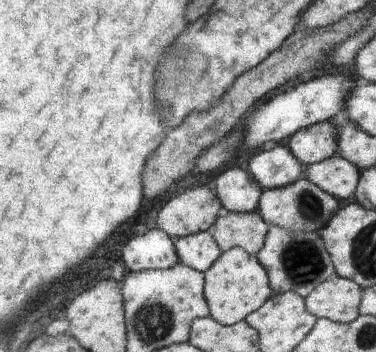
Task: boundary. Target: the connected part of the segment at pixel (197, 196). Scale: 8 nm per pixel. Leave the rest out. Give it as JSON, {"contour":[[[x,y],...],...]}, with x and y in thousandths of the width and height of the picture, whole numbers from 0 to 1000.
{"contour":[[[521,528],[439,580],[423,597],[415,636],[465,688],[505,665],[561,656],[585,591],[590,580],[559,534]]]}

